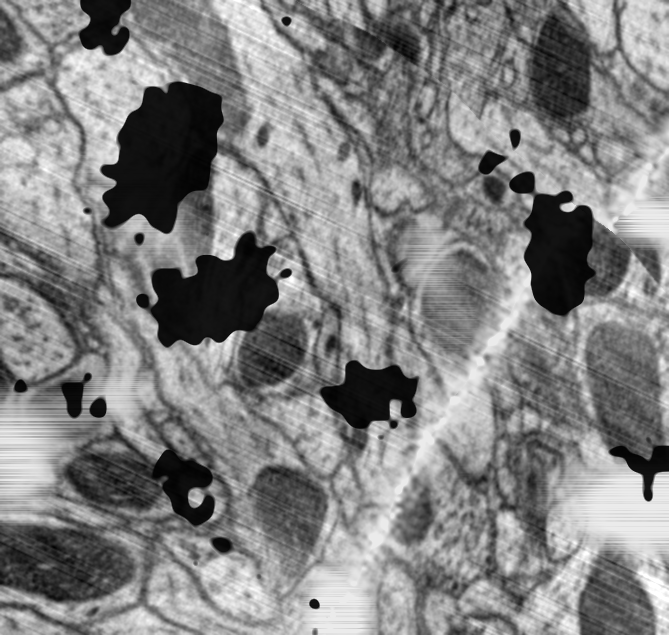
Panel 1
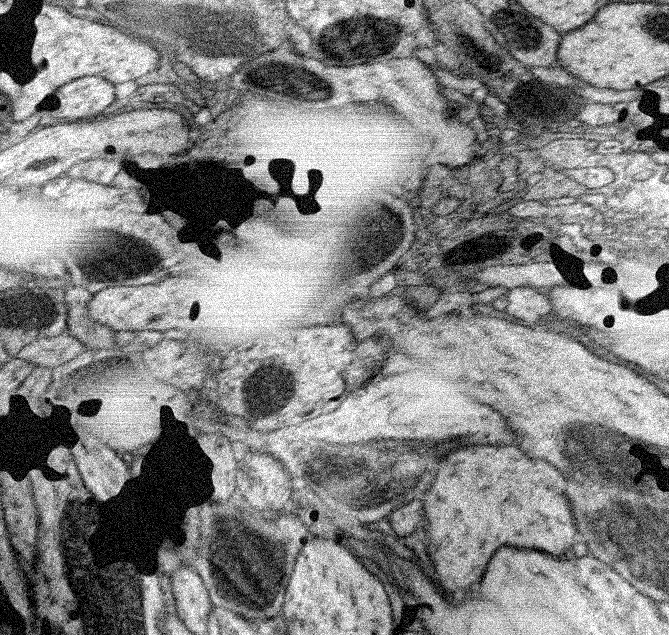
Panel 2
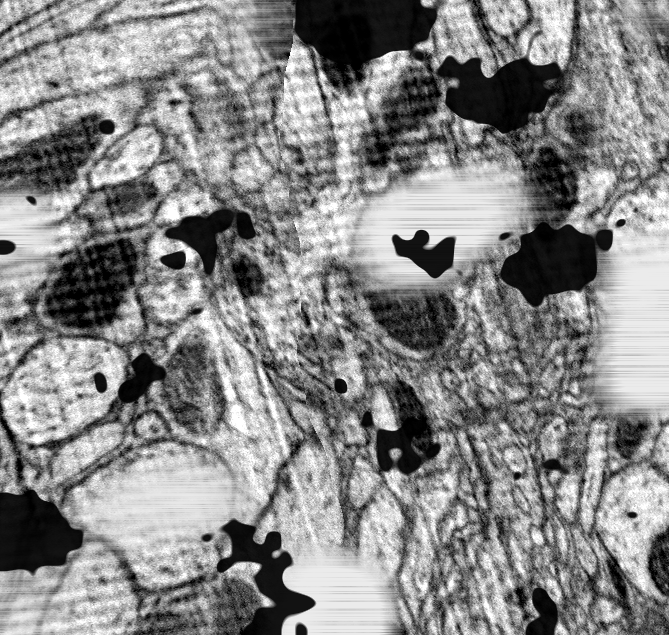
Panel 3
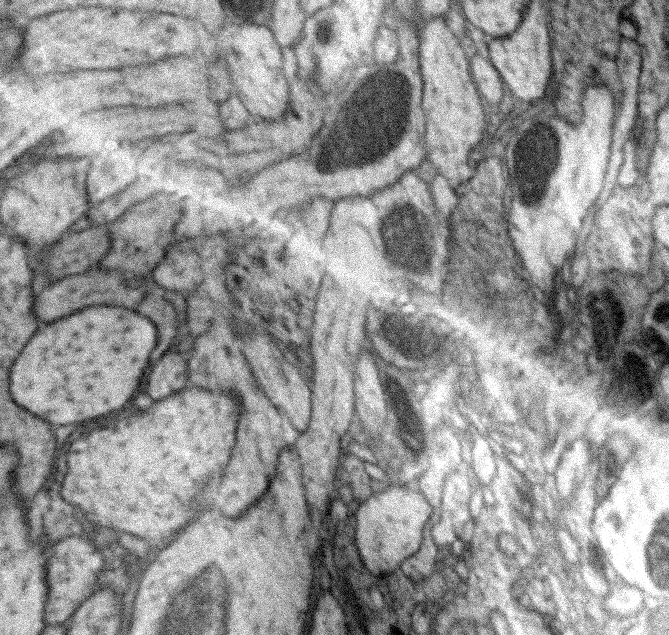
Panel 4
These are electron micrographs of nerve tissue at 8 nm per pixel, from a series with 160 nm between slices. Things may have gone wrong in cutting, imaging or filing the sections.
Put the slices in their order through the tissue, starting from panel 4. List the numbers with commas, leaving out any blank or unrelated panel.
4, 3, 2, 1

